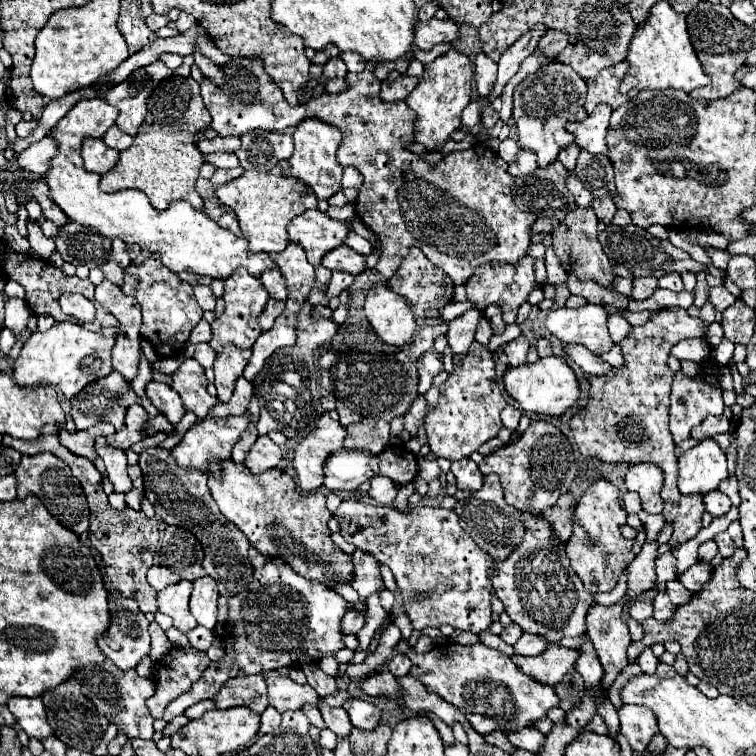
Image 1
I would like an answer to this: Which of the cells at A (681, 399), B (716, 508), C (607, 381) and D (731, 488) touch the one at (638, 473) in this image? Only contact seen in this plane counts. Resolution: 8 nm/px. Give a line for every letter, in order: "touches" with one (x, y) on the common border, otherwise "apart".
A: apart
B: apart
C: touches (663, 479)
D: apart

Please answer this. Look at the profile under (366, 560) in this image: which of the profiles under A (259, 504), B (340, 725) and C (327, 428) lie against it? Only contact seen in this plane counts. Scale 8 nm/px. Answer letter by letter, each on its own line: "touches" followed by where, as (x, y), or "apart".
A: touches (353, 569)
B: apart
C: apart

